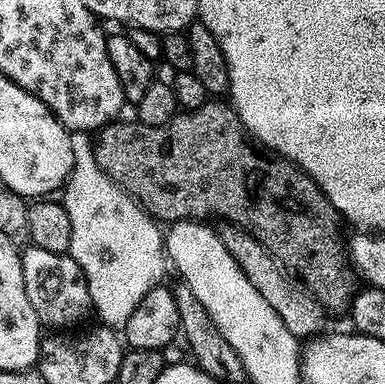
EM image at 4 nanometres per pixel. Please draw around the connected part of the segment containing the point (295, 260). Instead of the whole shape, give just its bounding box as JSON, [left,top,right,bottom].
[94,98,358,313]

